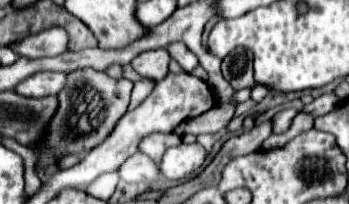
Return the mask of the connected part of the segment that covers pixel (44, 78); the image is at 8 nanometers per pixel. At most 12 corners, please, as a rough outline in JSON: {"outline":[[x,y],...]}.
{"outline":[[34,73],[16,85],[24,97],[56,95],[64,73]]}

